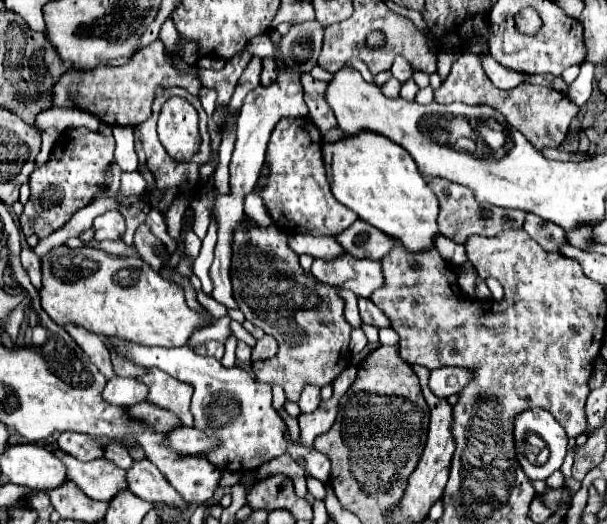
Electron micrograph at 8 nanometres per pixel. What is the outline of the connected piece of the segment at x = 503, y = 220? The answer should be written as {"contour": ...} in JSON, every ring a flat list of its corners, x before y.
{"contour":[[431,177,431,179,427,179,427,183,439,199,439,217,437,217,439,231,455,243,465,243,465,239,471,237,471,235,493,237,499,231,507,231,507,229,517,229,519,231,519,229,523,229,523,221,525,221,525,215,527,215,525,211,501,209,501,207,495,207,495,205,479,203,469,187,463,187,459,183,443,179,443,177]]}

